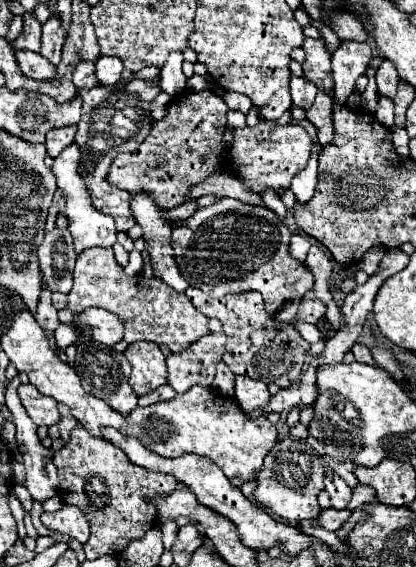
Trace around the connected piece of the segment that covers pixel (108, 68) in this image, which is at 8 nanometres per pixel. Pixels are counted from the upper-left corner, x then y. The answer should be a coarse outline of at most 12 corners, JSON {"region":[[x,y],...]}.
{"region":[[116,57],[96,61],[96,77],[102,85],[114,85],[122,75]]}

